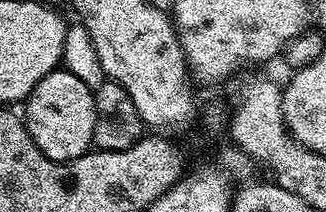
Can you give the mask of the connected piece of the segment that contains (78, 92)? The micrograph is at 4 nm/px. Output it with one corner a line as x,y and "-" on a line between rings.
65,69
50,71
32,89
25,100
24,118
28,133
32,133
32,141
40,145
40,149
52,161
68,161
86,154
94,142
94,91
80,77
76,77

